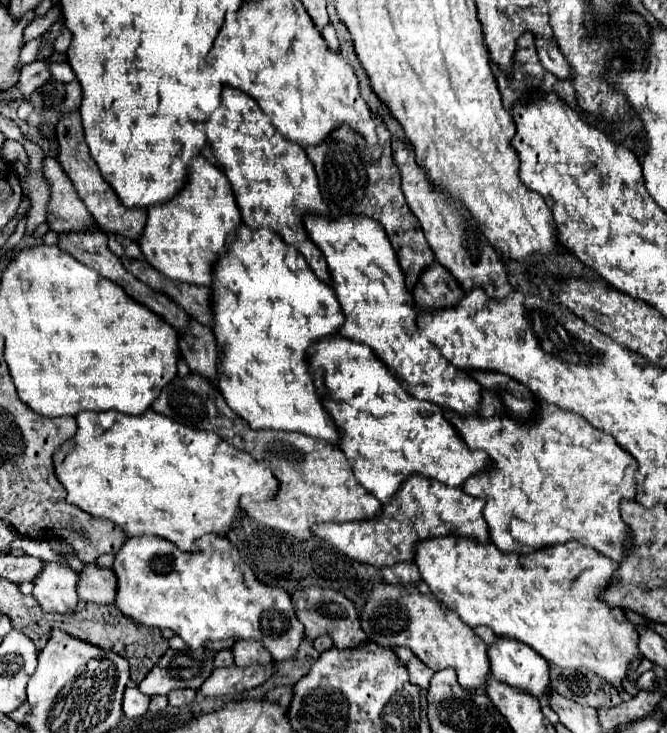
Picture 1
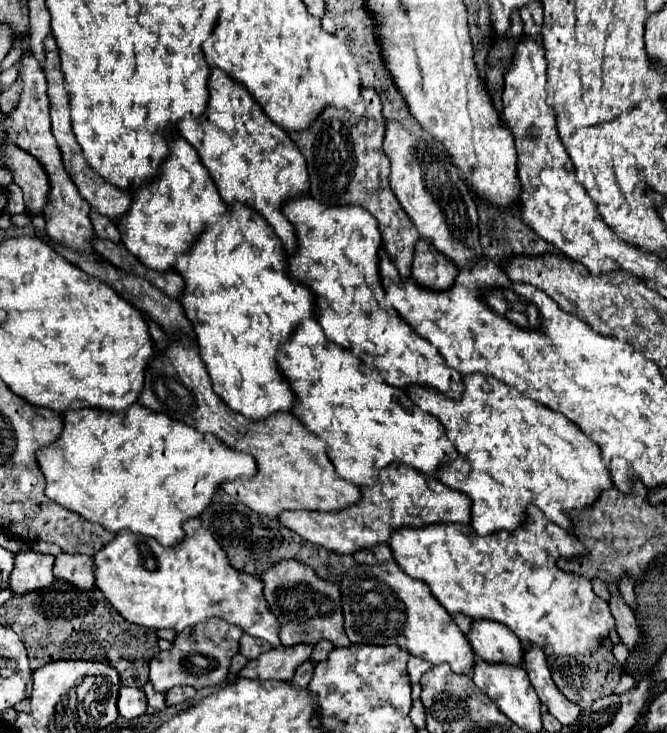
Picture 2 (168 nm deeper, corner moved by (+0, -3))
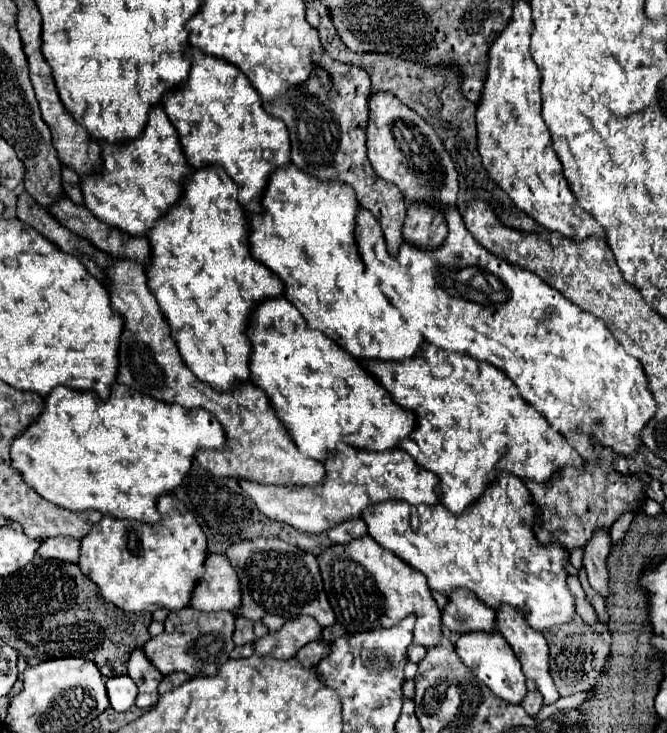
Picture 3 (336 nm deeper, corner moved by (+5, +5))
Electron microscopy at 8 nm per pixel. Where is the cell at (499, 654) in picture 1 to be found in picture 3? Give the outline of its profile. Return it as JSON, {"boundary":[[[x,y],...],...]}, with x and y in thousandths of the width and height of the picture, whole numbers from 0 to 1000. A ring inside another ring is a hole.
{"boundary":[[[682,802],[679,808],[670,810],[670,824],[661,832],[661,851],[670,859],[685,862],[685,865],[718,862],[718,859],[736,862],[742,854],[742,835],[730,824],[721,824],[721,819],[715,819],[715,813],[709,813],[709,808],[697,805],[697,802]]]}

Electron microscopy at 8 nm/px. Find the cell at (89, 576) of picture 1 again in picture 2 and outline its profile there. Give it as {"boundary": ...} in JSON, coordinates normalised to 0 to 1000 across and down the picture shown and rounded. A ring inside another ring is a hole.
{"boundary":[[[87,756],[81,767],[81,786],[111,797],[120,805],[144,802],[141,764],[123,756]]]}

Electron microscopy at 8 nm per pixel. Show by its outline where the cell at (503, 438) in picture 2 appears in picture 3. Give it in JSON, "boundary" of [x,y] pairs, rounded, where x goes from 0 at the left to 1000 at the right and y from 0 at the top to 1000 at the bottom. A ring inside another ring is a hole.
{"boundary":[[[634,467],[625,486],[607,488],[598,494],[571,494],[571,491],[538,491],[544,502],[586,538],[589,548],[601,557],[622,565],[622,587],[595,606],[595,611],[607,614],[619,622],[628,636],[655,647],[655,674],[658,685],[673,693],[679,701],[688,701],[709,688],[715,677],[727,668],[748,641],[760,641],[778,652],[820,658],[832,641],[844,636],[874,636],[874,625],[862,611],[847,606],[838,589],[823,584],[820,573],[793,554],[781,540],[775,527],[739,497],[718,494],[703,486],[691,486],[682,480],[667,480],[643,467]]]}

